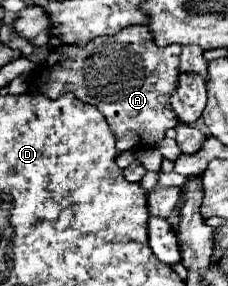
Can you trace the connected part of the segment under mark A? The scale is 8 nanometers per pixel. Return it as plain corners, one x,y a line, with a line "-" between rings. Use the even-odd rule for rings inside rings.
128,26
120,32
120,38
122,54
128,54
128,62
88,64
88,48
62,44
44,64
40,64
40,68
36,66
32,74
34,88
28,88
30,94
44,94
52,100
64,92
72,92
78,100
96,106
116,136
118,154
126,150
142,150
146,146
156,148
164,140
166,130
178,124
174,110
170,108
170,96
178,84
178,62
182,52
176,44
168,48
156,46
150,40
146,26

